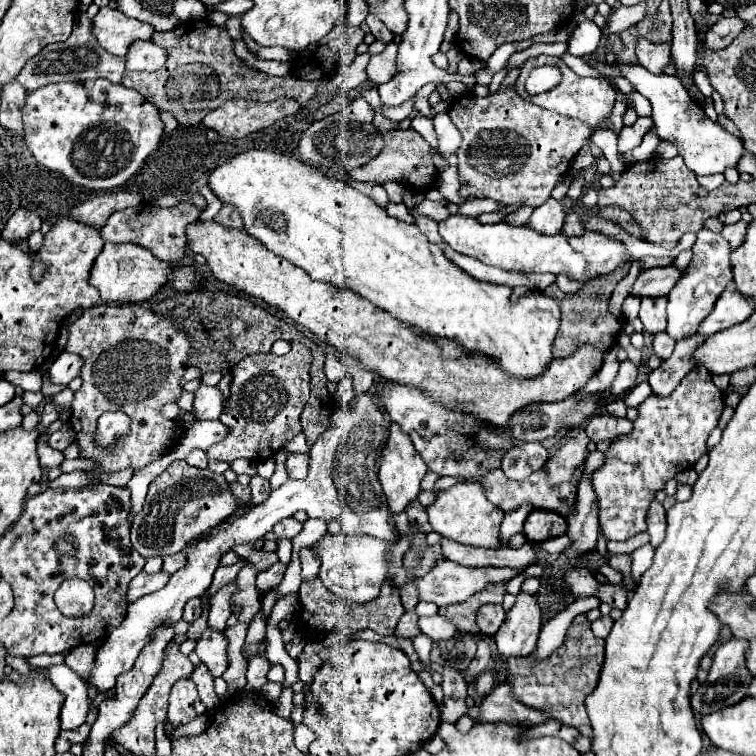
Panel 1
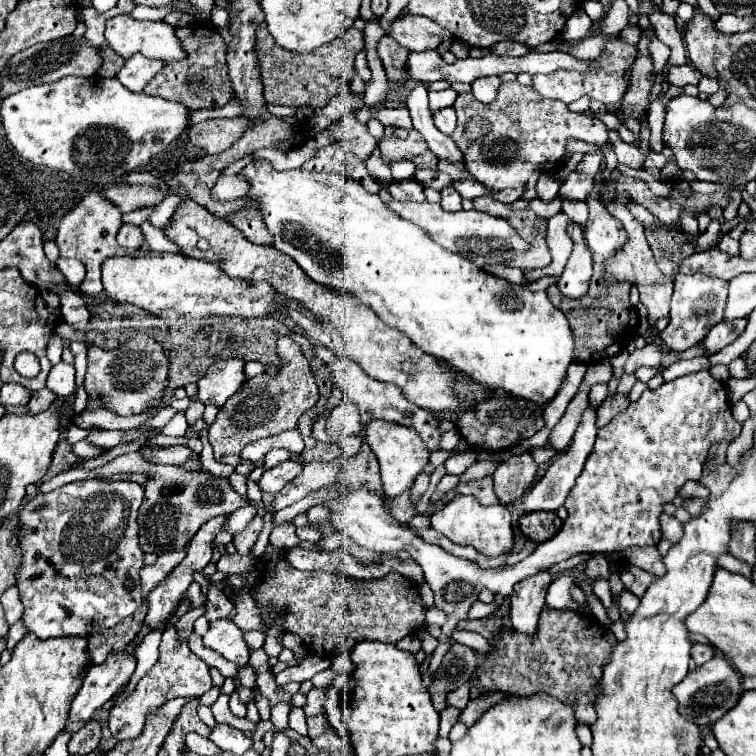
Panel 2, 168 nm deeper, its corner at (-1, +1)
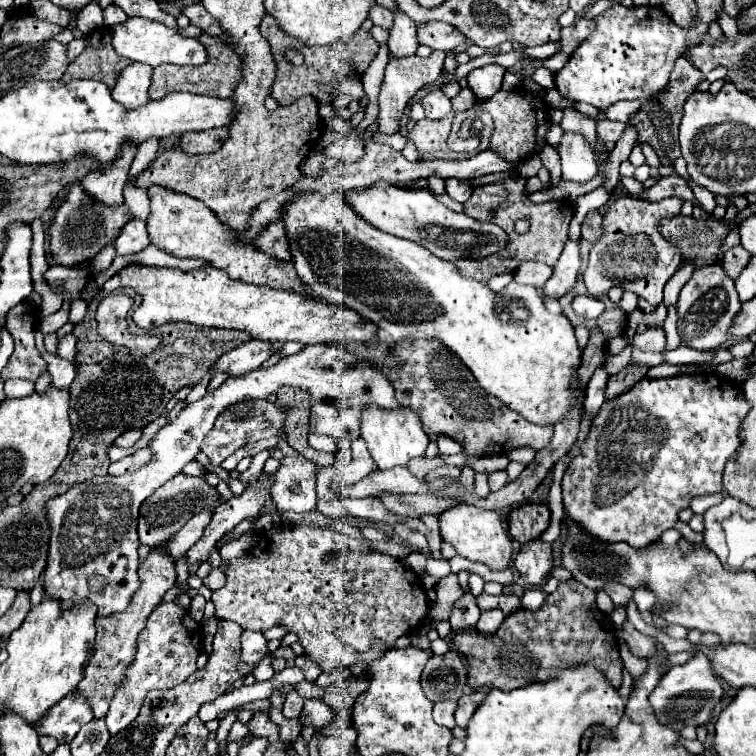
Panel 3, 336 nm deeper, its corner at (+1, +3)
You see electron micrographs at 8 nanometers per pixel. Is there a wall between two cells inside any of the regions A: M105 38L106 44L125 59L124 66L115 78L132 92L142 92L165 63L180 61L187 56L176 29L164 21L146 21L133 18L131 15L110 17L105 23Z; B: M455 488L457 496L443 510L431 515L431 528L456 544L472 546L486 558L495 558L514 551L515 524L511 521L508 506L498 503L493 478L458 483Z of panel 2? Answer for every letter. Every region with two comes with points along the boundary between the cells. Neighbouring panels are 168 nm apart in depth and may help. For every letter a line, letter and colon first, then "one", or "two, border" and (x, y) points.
A: two, border (125, 59), (139, 52), (146, 57), (159, 59), (164, 63)
B: two, border (457, 495), (472, 495), (482, 505), (498, 503)

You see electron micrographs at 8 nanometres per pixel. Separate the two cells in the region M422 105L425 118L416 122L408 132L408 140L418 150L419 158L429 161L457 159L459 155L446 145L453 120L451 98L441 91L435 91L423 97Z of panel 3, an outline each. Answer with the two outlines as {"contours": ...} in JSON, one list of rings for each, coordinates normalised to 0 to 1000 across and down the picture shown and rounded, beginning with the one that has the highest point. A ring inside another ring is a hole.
{"contours":[[[[583,120],[570,122],[561,127],[558,139],[562,146],[562,156],[566,159],[586,159],[599,151],[597,130],[590,128]]],[[[599,151],[579,160],[560,156],[550,161],[548,169],[540,175],[540,185],[553,198],[557,212],[598,212],[607,208],[590,192],[593,177],[597,173],[598,156]]]]}

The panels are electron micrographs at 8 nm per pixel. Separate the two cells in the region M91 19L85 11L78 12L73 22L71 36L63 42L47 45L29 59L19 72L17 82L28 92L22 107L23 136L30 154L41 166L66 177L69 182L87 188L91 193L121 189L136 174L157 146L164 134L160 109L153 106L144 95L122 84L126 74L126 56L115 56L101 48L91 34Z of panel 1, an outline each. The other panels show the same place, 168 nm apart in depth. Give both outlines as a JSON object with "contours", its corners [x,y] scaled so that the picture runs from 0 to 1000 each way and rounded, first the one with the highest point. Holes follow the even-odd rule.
{"contours":[[[[112,15],[103,16],[97,29],[94,48],[83,56],[62,60],[38,78],[25,95],[22,108],[36,122],[46,120],[58,112],[81,108],[111,108],[123,104],[139,103],[146,110],[161,110],[167,98],[167,74],[152,74],[134,63],[128,52],[120,45],[120,25]]],[[[139,103],[71,110],[37,122],[29,161],[34,194],[50,216],[120,255],[160,250],[208,198],[217,177],[212,144],[183,120]]]]}

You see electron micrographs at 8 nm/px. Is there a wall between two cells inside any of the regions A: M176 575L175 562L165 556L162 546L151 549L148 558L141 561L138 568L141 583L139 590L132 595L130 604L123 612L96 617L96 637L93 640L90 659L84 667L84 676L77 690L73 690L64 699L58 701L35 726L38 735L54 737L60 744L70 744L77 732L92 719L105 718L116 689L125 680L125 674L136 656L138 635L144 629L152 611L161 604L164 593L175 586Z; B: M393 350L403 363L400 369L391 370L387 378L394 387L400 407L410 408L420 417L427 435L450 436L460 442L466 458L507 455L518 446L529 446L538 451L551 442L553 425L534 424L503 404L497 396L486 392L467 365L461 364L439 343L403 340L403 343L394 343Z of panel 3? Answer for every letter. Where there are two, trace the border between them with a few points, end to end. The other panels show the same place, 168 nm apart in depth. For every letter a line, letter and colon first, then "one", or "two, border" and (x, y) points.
A: two, border (77, 689), (86, 697), (94, 718)
B: one

